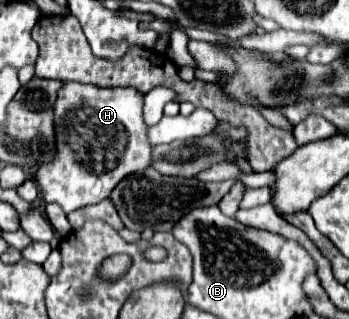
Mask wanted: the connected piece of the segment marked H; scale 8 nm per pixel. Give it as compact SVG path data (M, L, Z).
M63 82L53 108L55 156L39 166L35 182L45 202L61 204L65 212L97 204L129 174L151 164L147 126L141 118L143 94L135 88L97 88L93 84Z

